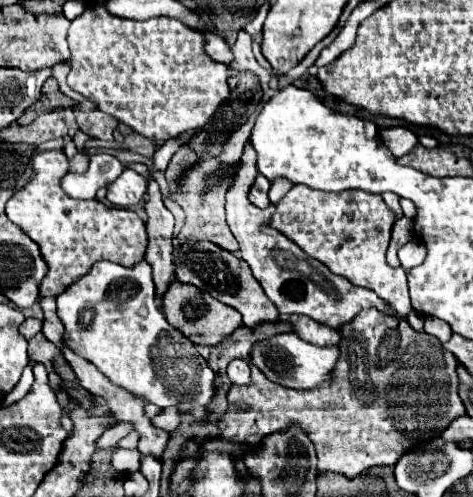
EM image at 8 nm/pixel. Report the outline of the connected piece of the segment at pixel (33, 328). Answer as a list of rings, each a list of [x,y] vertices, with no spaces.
[[[25,319],[23,323],[21,323],[21,327],[19,327],[19,331],[21,331],[21,335],[23,337],[33,337],[33,335],[37,335],[39,331],[41,331],[41,319]]]

